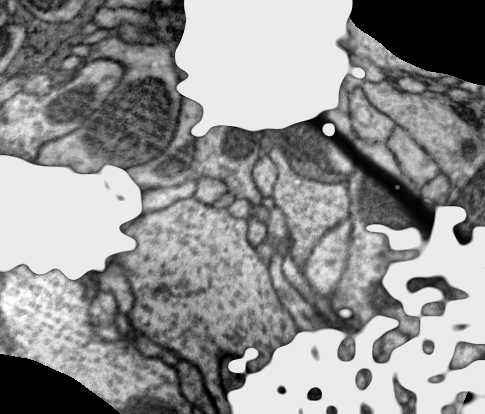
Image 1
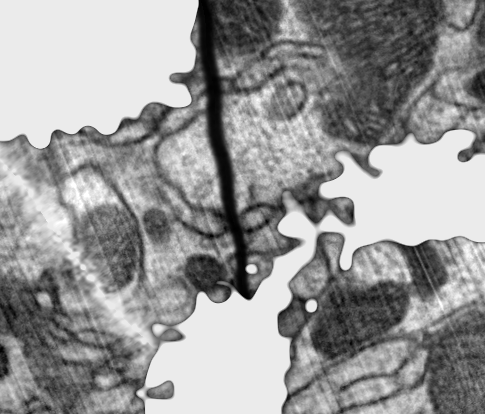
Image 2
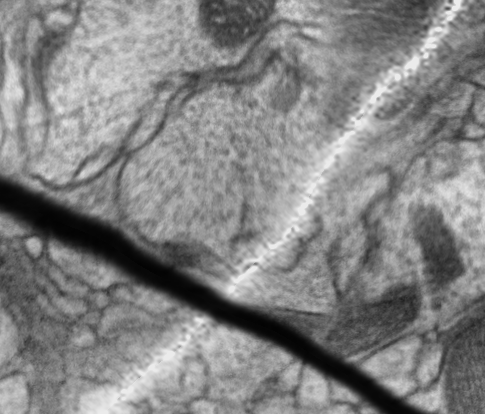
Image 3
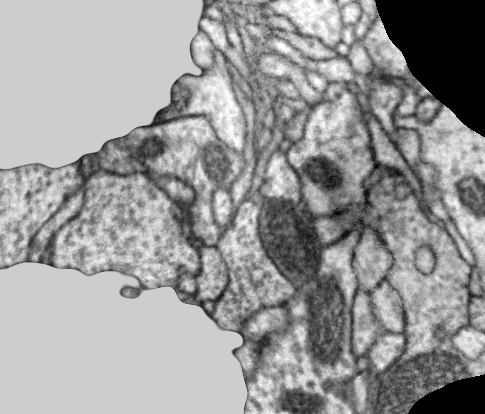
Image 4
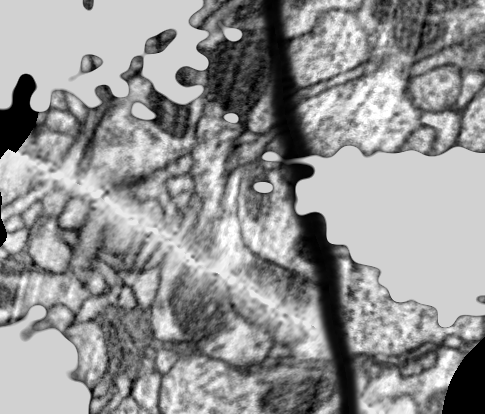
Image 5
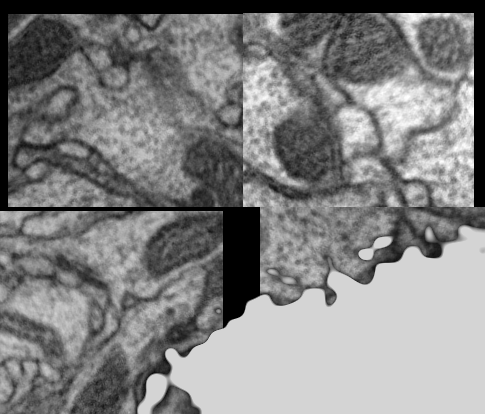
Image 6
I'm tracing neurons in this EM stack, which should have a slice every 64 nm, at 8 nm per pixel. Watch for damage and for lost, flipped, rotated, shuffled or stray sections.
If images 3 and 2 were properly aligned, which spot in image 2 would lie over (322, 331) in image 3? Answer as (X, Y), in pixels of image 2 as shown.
(314, 324)

